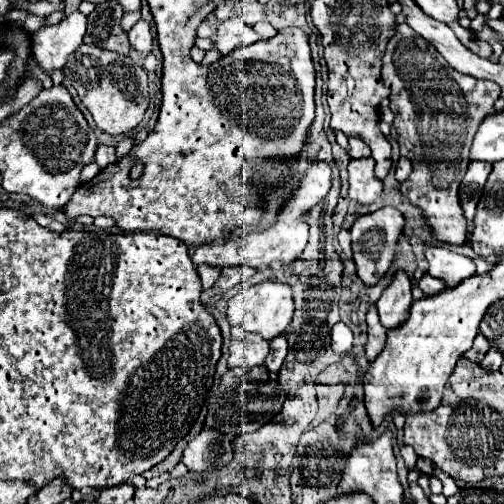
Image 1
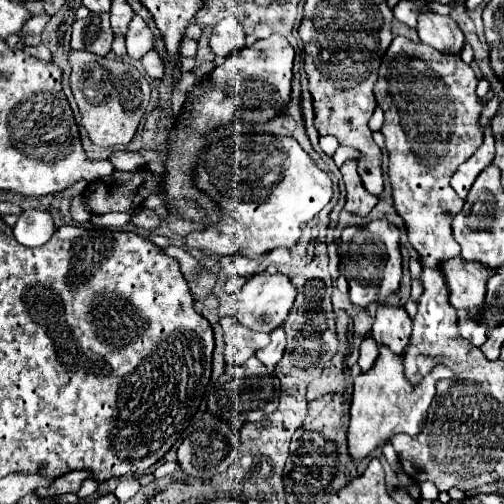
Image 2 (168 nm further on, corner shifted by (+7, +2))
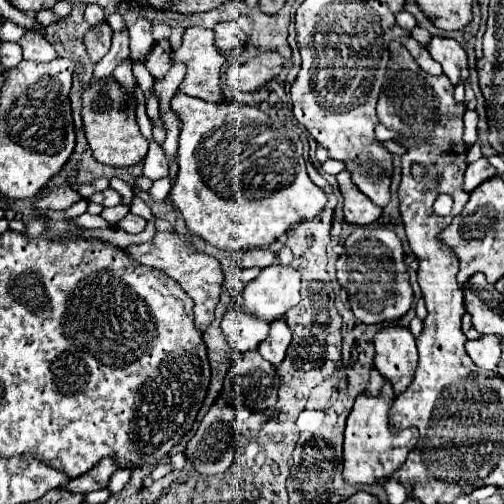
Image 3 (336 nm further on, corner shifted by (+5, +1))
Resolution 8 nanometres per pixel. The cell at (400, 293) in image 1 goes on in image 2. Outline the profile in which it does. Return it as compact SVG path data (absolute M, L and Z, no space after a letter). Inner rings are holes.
M380 305L376 313L376 321L372 327L372 339L378 345L386 345L396 355L402 355L412 333L412 319L404 309L396 309L390 305Z

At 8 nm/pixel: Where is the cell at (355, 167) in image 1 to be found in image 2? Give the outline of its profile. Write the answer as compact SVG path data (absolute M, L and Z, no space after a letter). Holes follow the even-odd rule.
M346 161L342 167L340 167L340 173L344 177L344 185L346 185L346 205L344 209L348 213L354 213L354 215L360 215L360 217L366 217L374 205L378 203L378 197L370 195L362 181L360 181L360 175L358 175L358 165L356 161Z

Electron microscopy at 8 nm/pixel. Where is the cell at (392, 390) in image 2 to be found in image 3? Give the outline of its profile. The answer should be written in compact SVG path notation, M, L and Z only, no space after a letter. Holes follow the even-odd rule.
M390 380L384 382L378 396L370 396L368 392L358 394L354 408L346 420L346 432L344 432L344 478L350 484L372 484L376 480L384 480L390 474L394 474L402 460L406 460L406 454L410 448L414 448L420 440L420 434L416 428L404 428L398 432L392 432L388 426L390 406L394 402L394 386Z

